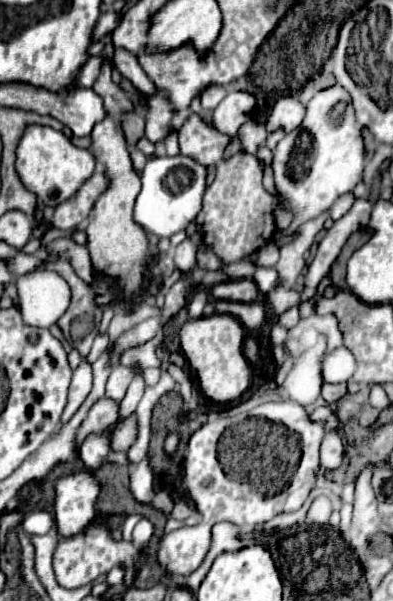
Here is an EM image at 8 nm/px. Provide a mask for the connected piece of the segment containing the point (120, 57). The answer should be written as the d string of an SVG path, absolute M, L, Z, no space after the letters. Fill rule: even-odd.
M119 49L119 51L113 51L113 65L115 69L127 77L141 93L145 95L155 95L155 83L147 77L147 73L143 71L143 67L139 65L135 53L127 53L125 49Z

